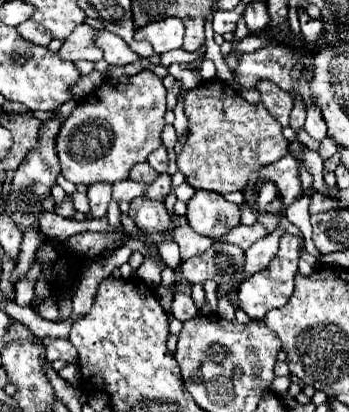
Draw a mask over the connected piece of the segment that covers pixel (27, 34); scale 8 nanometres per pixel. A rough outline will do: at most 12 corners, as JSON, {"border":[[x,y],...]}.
{"border":[[20,23],[22,39],[46,47],[52,35],[38,23]]}

